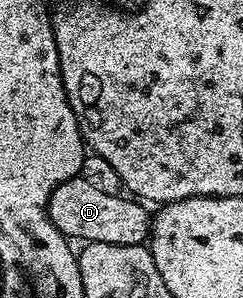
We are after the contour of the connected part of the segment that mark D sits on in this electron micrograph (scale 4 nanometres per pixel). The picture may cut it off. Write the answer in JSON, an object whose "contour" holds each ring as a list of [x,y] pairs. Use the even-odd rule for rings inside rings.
{"contour":[[[77,175],[57,186],[49,198],[49,219],[66,238],[82,243],[142,245],[149,240],[152,215],[139,200],[112,195]]]}

